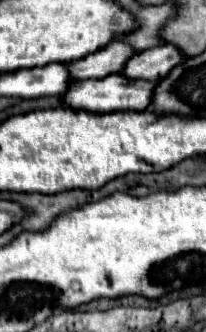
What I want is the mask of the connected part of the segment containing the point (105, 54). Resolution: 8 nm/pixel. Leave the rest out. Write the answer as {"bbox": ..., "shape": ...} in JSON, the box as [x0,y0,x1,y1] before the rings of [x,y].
{"bbox":[68,41,136,79],"shape":[[[112,41],[106,49],[98,49],[98,53],[90,53],[90,57],[82,57],[82,61],[68,63],[68,73],[72,79],[102,79],[112,73],[118,73],[128,57],[136,51],[120,41]]]}

